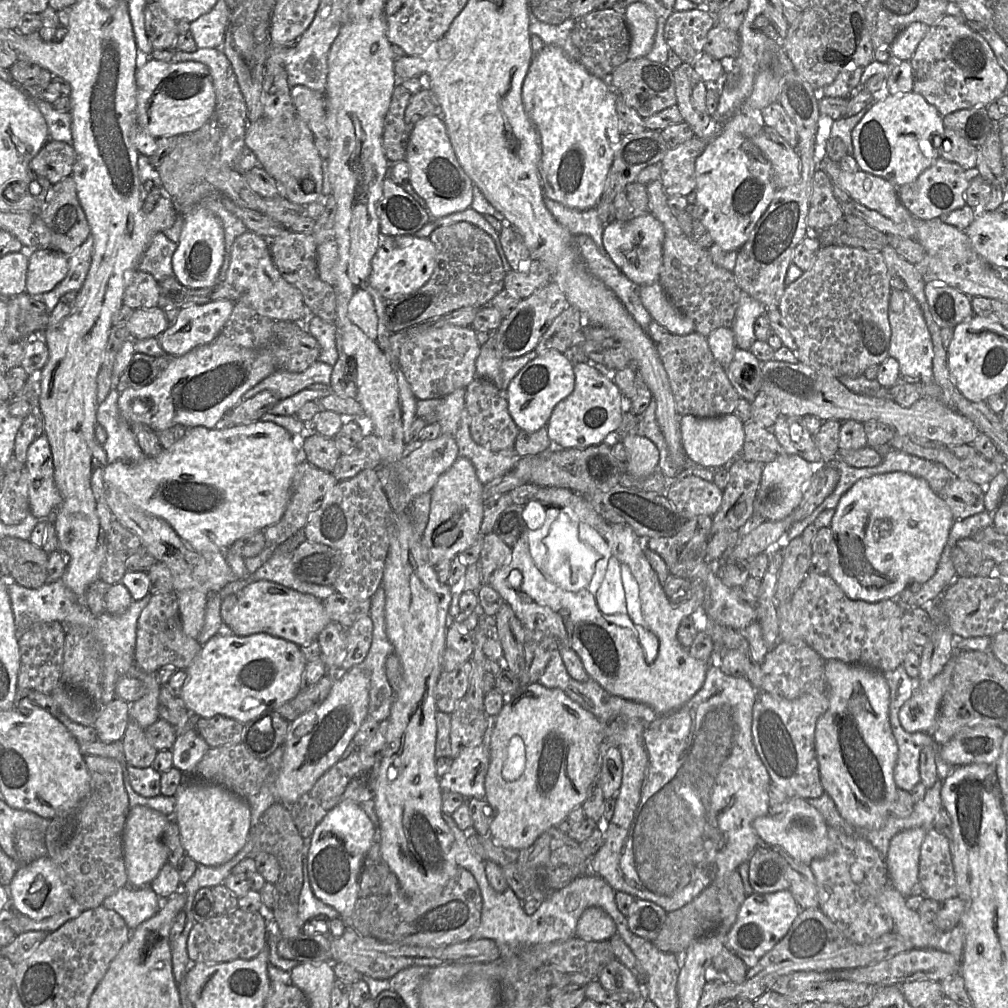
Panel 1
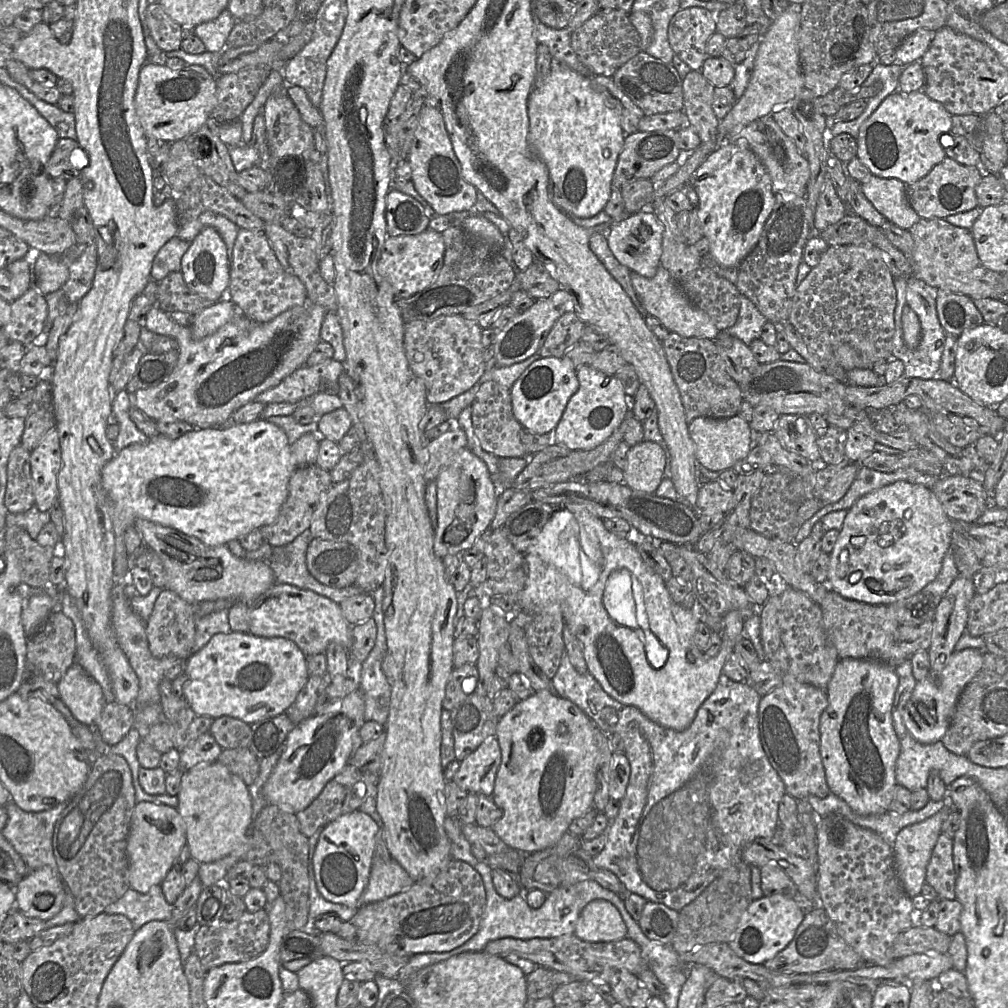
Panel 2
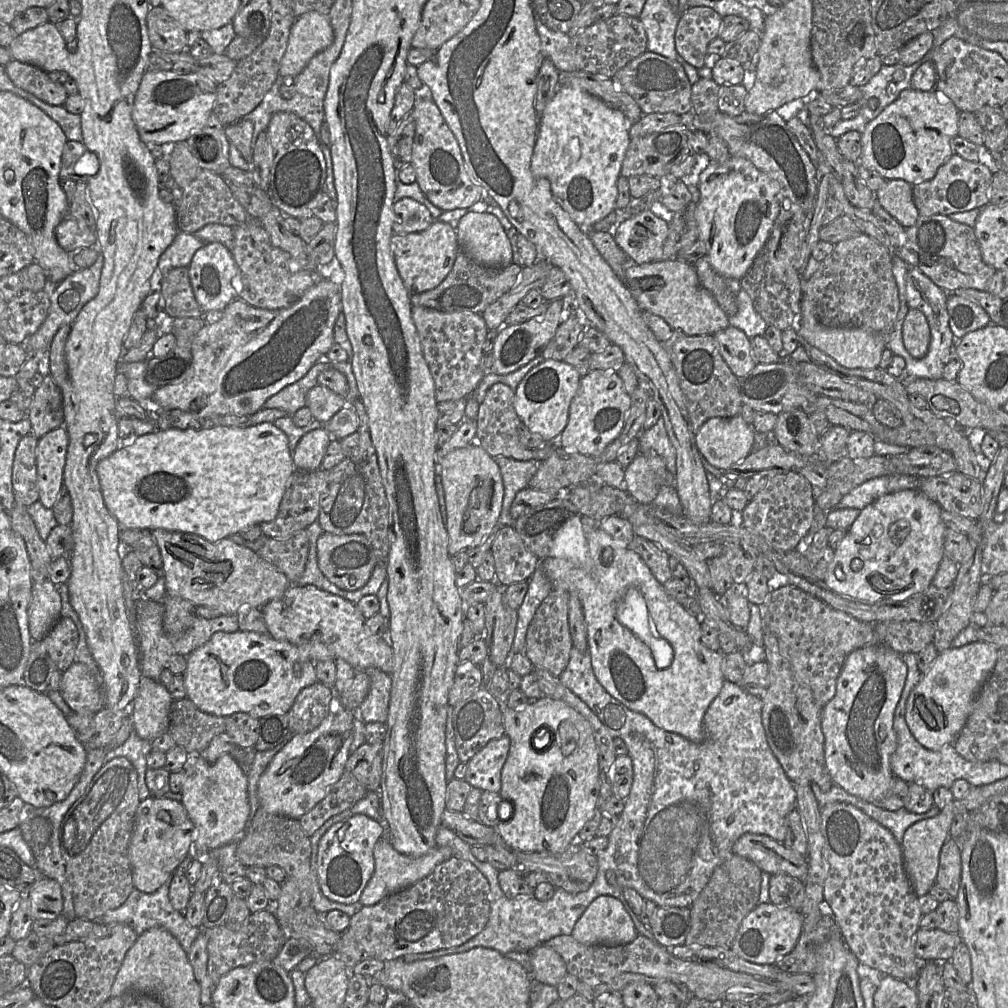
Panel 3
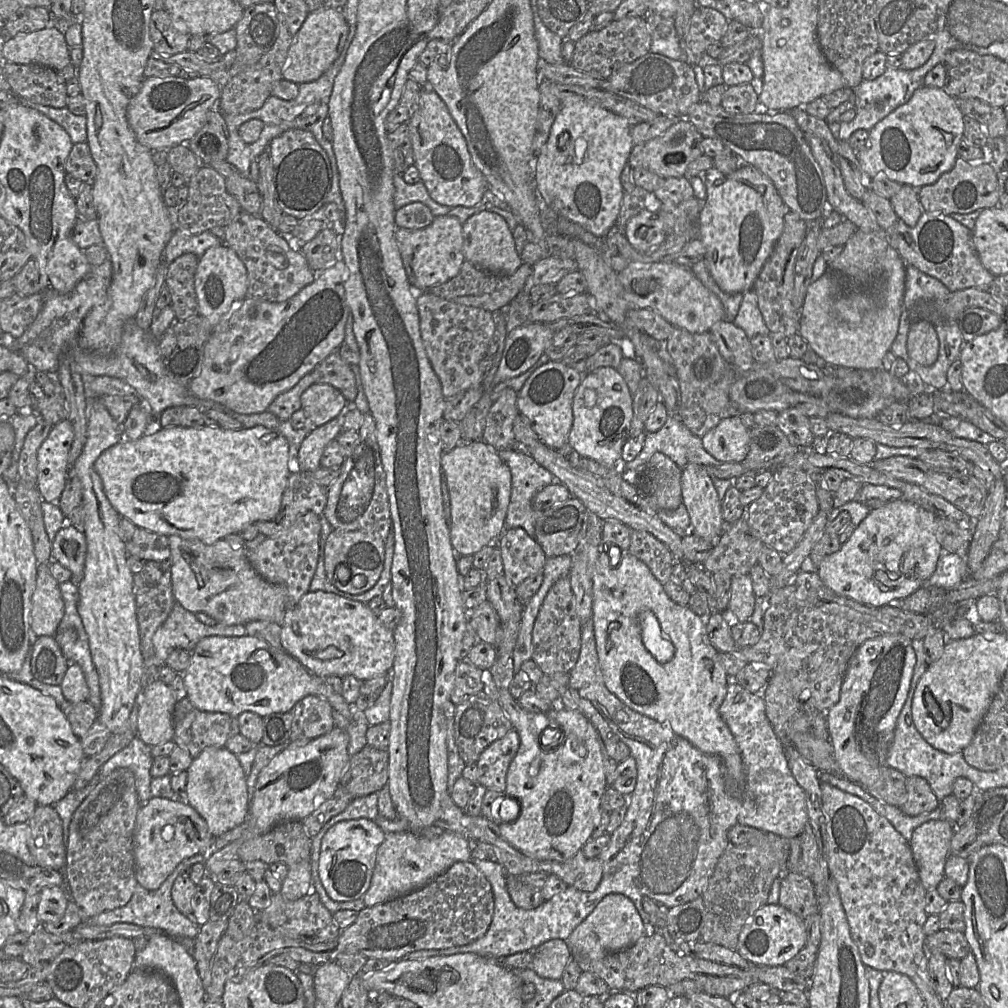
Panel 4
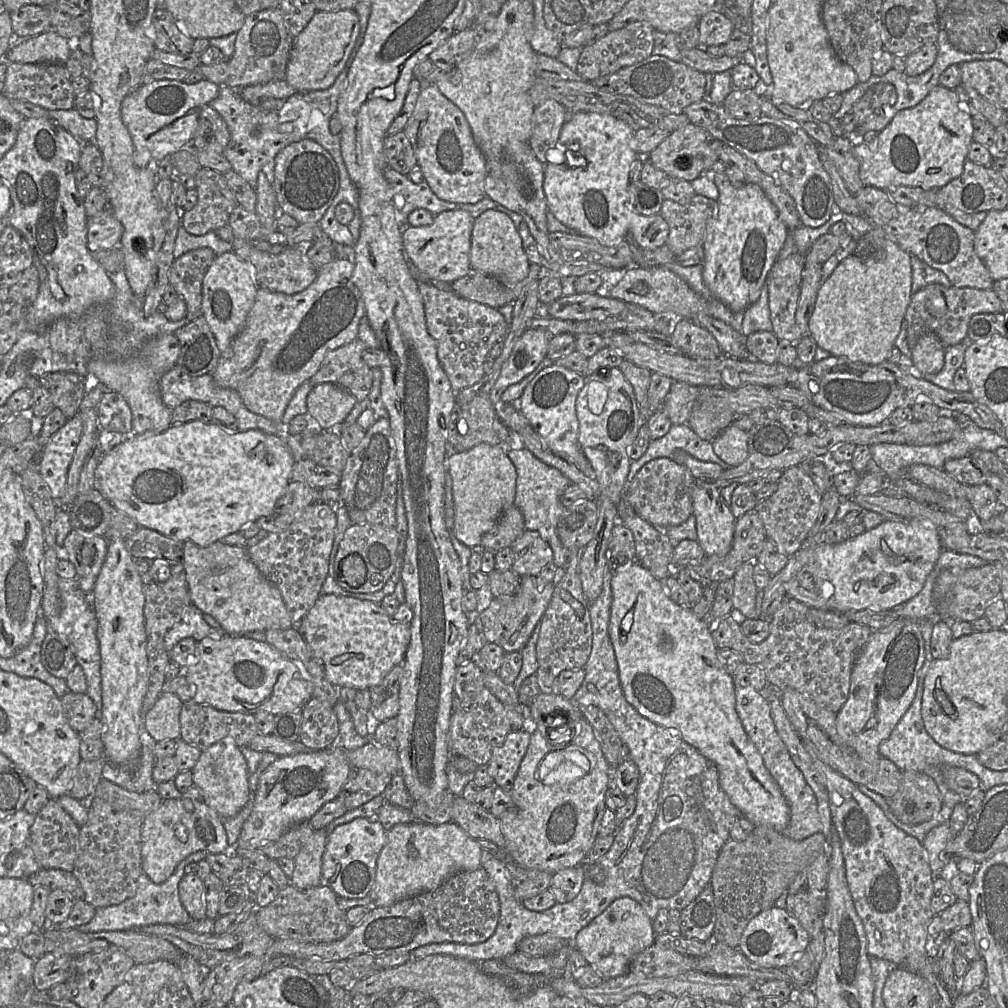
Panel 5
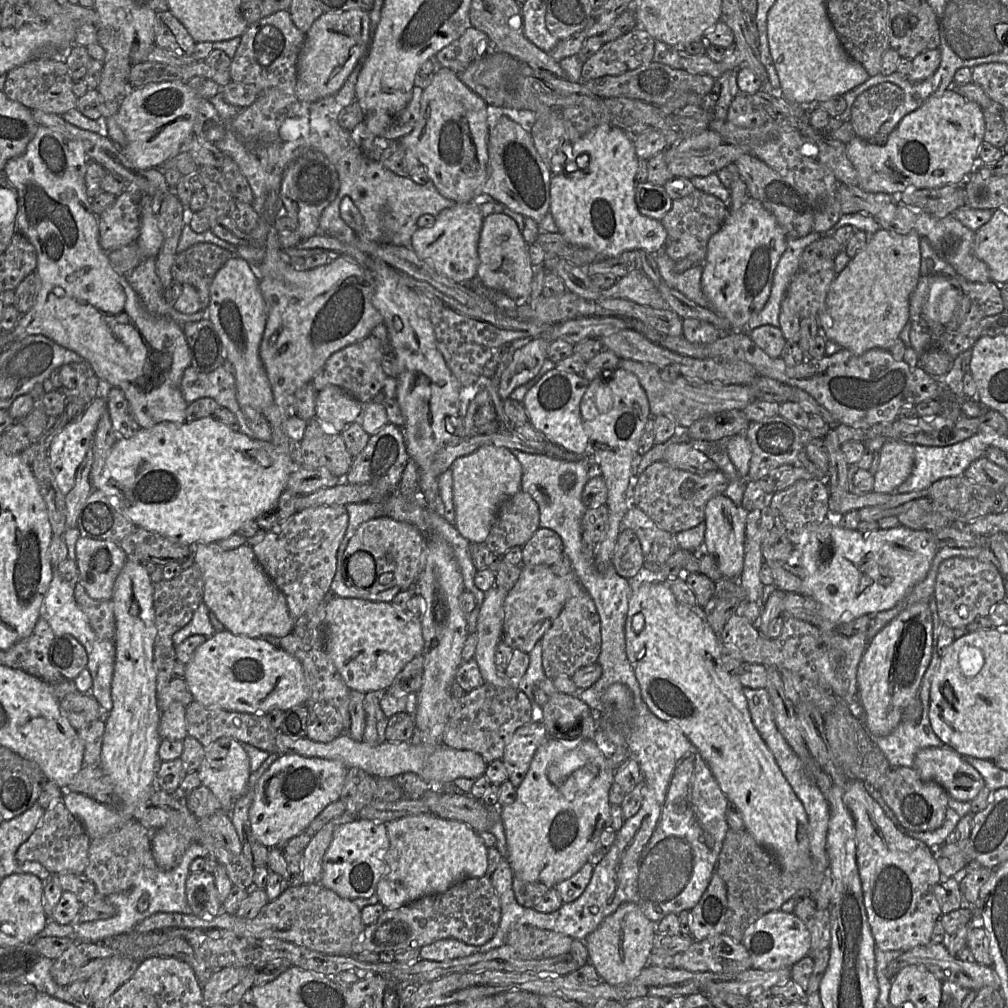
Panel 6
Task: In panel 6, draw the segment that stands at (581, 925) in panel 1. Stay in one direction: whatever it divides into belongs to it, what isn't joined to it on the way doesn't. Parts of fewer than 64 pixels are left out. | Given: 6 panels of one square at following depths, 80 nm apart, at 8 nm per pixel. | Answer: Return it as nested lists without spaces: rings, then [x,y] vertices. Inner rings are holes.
[[[623,903],[590,933],[584,943],[588,962],[594,966],[602,981],[609,985],[629,983],[648,966],[653,951],[656,923],[649,920],[635,903]]]

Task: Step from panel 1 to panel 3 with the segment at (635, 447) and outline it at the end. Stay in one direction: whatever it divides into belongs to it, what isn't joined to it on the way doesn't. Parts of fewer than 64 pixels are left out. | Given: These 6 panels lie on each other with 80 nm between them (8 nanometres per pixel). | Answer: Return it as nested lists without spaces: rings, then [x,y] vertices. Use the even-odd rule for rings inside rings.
[[[639,453],[624,468],[625,489],[640,504],[651,505],[666,476],[666,464],[660,456],[656,453]]]

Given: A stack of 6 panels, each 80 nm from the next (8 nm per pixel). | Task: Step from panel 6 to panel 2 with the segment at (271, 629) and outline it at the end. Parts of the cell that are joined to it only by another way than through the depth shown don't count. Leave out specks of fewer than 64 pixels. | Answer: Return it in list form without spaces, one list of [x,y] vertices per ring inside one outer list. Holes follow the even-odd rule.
[[[144,519],[137,520],[133,527],[141,533],[143,543],[163,561],[167,574],[166,588],[188,603],[199,604],[217,599],[254,602],[277,583],[268,561],[239,558],[227,545],[208,546],[174,528]]]

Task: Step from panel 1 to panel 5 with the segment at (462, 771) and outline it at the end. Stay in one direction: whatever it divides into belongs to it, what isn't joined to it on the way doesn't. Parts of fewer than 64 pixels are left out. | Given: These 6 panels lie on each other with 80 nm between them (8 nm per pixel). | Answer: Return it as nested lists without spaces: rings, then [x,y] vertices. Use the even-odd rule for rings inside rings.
[[[515,731],[508,734],[504,743],[493,750],[487,769],[494,779],[495,786],[506,791],[511,790],[530,739],[531,732]]]

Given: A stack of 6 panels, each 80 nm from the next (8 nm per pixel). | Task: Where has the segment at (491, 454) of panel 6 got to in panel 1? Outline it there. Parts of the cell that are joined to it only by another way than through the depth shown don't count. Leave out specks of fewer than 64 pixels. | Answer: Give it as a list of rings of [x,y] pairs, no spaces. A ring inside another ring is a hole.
[[[458,457],[439,477],[430,493],[432,499],[429,520],[421,541],[427,549],[429,561],[436,565],[446,559],[452,560],[477,539],[483,519],[484,485],[477,478],[471,461]]]

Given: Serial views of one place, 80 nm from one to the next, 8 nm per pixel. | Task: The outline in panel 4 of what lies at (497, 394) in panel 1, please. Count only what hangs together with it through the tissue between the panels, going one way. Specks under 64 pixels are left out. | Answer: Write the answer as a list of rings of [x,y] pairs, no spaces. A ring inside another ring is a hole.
[[[504,389],[487,414],[481,440],[498,452],[518,448],[513,432],[513,423],[519,414],[517,395],[513,389]]]

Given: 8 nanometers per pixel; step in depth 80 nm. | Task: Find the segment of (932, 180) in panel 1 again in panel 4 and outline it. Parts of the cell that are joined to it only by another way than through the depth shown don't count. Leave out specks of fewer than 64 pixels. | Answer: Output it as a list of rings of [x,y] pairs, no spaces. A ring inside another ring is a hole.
[[[958,156],[951,170],[942,174],[935,183],[919,188],[917,193],[923,211],[933,214],[965,214],[993,208],[999,205],[997,171],[990,164],[973,163]]]

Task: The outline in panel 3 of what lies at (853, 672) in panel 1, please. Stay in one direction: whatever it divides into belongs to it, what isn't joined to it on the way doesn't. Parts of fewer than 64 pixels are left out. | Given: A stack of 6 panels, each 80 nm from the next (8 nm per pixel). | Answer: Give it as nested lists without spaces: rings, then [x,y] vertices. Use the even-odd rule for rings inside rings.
[[[884,643],[866,645],[846,657],[836,693],[822,710],[825,760],[833,784],[870,803],[881,804],[894,777],[891,758],[898,744],[894,714],[906,677],[902,655]]]

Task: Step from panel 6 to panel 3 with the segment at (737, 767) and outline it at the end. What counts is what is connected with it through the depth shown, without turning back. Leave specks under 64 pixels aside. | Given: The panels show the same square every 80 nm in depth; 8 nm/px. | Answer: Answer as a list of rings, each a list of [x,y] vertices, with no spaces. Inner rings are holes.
[[[573,514],[553,534],[549,544],[551,558],[540,560],[540,567],[551,581],[553,589],[578,596],[587,626],[587,651],[591,656],[593,672],[605,690],[627,708],[645,715],[657,727],[691,742],[701,743],[705,739],[705,712],[725,681],[722,672],[724,655],[702,644],[701,623],[667,594],[663,584],[655,578],[641,557],[629,548],[634,536],[632,525],[622,516],[612,515],[599,522],[590,522],[579,514]],[[630,587],[639,589],[653,619],[655,634],[667,641],[672,648],[673,658],[666,668],[657,668],[649,647],[617,619],[618,606]]]

